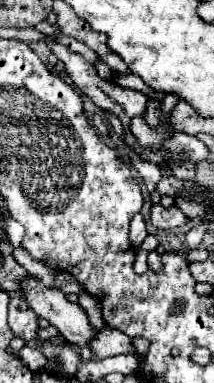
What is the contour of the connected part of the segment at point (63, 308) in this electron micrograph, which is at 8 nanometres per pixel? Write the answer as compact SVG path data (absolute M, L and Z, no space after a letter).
M30 276L28 280L24 280L24 282L20 284L20 288L22 288L22 292L26 294L28 304L32 306L32 310L34 310L40 318L50 320L50 324L56 326L56 328L60 330L60 334L62 334L68 342L80 346L80 350L82 350L82 360L88 362L88 360L94 358L94 352L92 352L92 348L90 348L90 340L96 338L98 330L92 328L86 310L84 310L78 302L70 302L60 290L56 290L56 288L48 288L48 286L44 286L40 280L36 280L36 278L32 278L32 276Z

